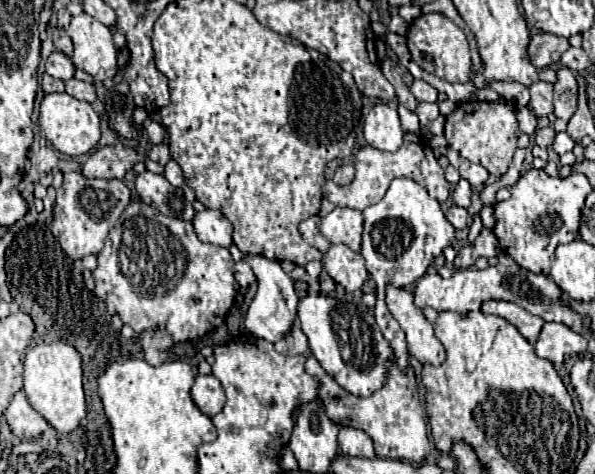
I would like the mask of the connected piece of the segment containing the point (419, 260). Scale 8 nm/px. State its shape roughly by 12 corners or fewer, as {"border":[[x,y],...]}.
{"border":[[409,178],[363,210],[375,320],[407,368],[385,284],[415,284],[455,240],[439,202]]}

